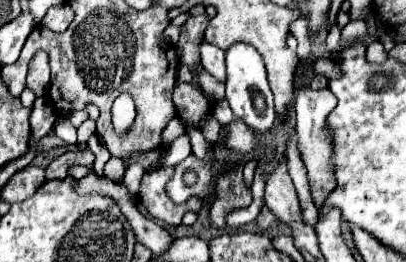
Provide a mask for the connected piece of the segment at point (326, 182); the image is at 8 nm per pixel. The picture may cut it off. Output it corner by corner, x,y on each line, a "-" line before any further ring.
308,87
300,89
296,97
296,133
298,133
298,149
302,153
306,171
308,171
308,181
310,181
310,191
314,203
320,207
322,199
328,195
330,189
334,189
334,169
332,169
332,141
328,139
324,125
326,125
326,115
336,107
336,99
328,89
322,91
312,91

